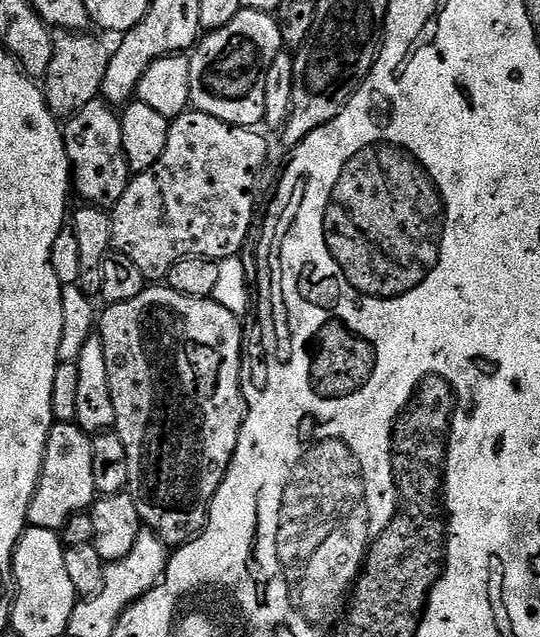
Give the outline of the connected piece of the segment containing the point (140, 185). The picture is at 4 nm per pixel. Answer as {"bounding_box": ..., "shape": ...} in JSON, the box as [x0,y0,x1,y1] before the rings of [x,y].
{"bounding_box":[111,108,269,280],"shape":[[[192,108],[172,119],[163,156],[142,174],[133,174],[123,196],[111,207],[113,250],[127,256],[147,280],[161,280],[184,258],[235,258],[242,252],[253,226],[257,177],[269,158],[269,142],[256,129],[232,126]]]}

